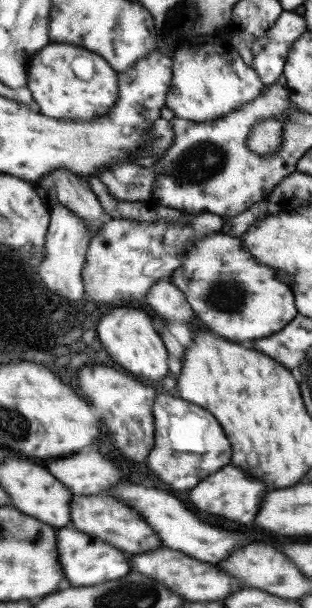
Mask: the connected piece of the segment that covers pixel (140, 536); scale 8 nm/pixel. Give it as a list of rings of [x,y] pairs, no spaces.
[[[73,496],[73,504],[69,506],[69,518],[73,528],[93,538],[105,540],[107,544],[113,544],[113,548],[123,552],[137,554],[161,547],[151,528],[131,508],[127,508],[119,500],[113,500],[111,496]]]

